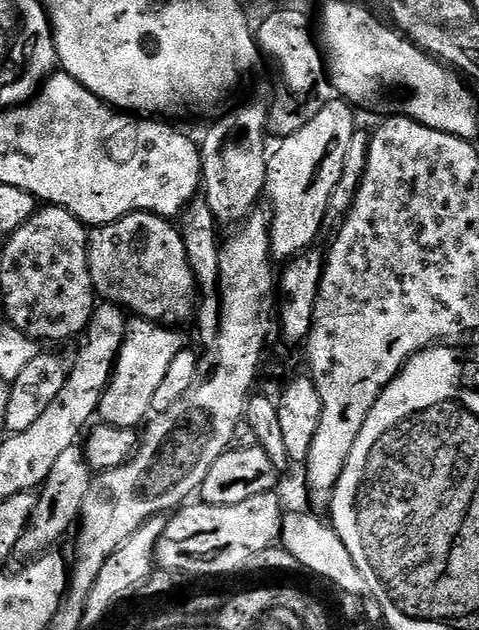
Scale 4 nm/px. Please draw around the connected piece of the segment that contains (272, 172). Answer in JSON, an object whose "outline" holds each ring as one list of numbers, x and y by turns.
{"outline":[[337,103,319,107,303,128,281,137,277,141,278,149,269,153,264,196,267,201,270,199,272,213,270,250,279,261,289,261,307,251,322,223,327,223,332,192,344,174,344,162,356,131,355,109,349,103]]}

